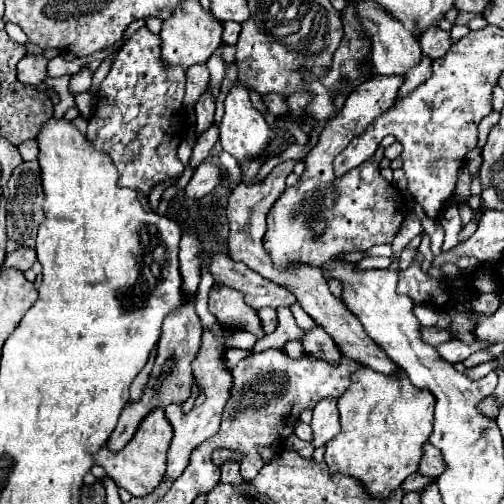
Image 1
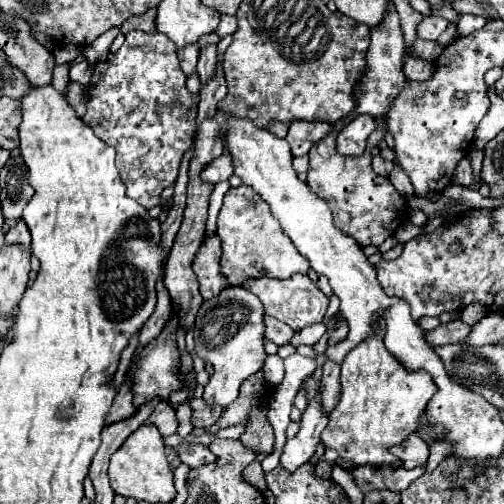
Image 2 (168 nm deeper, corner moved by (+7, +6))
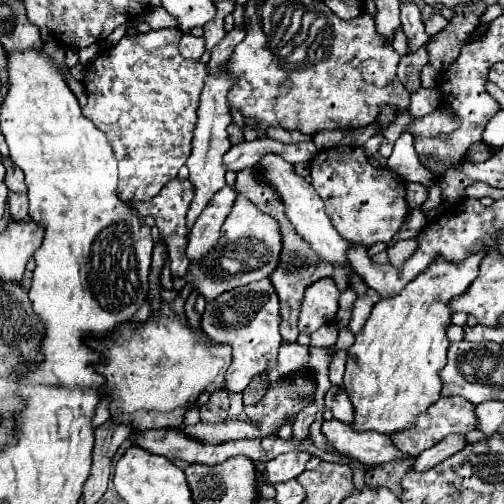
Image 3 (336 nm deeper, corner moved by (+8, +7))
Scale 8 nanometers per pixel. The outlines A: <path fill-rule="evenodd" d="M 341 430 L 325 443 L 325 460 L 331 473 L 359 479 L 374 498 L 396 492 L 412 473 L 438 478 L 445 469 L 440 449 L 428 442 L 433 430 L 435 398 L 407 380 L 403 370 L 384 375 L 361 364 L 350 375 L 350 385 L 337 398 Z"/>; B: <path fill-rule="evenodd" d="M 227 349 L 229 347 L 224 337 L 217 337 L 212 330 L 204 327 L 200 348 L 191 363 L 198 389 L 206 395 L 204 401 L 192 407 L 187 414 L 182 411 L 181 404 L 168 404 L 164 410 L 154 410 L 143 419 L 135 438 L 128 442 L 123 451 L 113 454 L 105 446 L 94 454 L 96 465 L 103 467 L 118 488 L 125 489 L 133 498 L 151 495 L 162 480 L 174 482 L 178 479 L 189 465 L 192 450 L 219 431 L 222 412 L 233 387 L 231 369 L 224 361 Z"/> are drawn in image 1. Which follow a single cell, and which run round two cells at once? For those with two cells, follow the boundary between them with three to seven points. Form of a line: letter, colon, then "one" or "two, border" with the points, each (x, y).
A: two, border (427, 442), (422, 446), (422, 453), (417, 467), (418, 471)
B: two, border (163, 410), (172, 430), (166, 452), (164, 479)

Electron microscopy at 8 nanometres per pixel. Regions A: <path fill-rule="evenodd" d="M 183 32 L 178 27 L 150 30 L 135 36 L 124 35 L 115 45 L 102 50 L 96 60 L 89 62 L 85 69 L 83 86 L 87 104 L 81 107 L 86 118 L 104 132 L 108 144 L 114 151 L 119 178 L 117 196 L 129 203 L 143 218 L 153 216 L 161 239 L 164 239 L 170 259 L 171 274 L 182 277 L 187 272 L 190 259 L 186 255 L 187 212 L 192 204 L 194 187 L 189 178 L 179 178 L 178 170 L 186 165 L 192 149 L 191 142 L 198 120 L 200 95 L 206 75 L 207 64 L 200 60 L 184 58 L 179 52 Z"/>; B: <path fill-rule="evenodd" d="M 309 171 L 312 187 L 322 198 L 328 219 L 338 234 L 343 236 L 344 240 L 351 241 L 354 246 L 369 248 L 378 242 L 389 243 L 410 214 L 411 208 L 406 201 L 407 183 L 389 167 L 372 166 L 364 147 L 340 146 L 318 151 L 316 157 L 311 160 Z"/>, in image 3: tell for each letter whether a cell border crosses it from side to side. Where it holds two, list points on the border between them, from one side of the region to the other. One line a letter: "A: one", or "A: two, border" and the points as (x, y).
A: two, border (177, 177), (171, 179), (150, 199), (142, 201), (133, 200), (129, 203)
B: one

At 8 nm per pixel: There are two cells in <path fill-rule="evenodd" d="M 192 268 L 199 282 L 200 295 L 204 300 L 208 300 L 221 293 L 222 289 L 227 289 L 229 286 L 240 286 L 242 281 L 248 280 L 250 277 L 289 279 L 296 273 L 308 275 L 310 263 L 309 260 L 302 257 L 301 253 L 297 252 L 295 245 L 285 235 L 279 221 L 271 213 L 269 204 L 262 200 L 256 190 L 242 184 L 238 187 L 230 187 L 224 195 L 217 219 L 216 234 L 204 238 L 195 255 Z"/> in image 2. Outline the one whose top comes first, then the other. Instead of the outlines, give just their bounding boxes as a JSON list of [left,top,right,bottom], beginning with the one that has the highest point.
[[216,185,309,286],[192,234,229,300]]

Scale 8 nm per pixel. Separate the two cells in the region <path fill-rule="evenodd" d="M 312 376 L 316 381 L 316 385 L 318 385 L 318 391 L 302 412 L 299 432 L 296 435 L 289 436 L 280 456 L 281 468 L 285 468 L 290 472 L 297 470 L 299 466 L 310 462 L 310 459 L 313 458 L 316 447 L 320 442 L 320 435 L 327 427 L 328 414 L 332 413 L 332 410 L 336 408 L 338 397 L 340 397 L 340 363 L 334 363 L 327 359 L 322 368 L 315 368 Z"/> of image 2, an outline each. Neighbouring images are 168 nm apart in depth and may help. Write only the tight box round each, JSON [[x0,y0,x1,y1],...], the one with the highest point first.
[[321,360,340,414],[280,368,328,472]]

